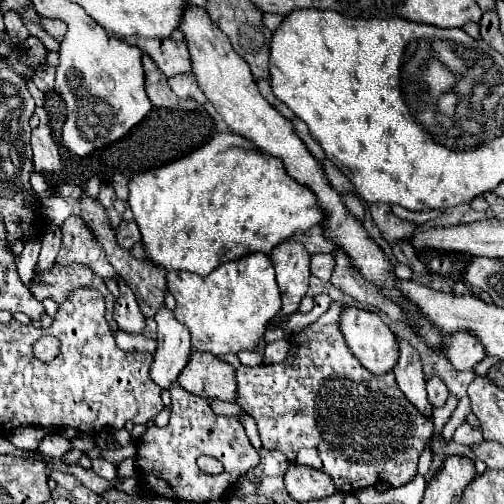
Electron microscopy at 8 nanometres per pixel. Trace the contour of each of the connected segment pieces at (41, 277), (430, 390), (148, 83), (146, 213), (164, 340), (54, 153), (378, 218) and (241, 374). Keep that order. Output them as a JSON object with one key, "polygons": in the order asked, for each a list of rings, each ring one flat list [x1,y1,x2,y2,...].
{"polygons":[[[53,263,47,271,35,273,35,277,29,283,29,289,31,289,31,293,37,301,49,297,49,299,61,303,69,295,69,291,73,291,77,285,91,285,91,287,95,287,103,293,105,303,107,303,109,329,117,331,117,323,113,319,115,297,107,291,105,281,101,277,97,277,93,271,89,271,89,267,85,267,85,265,79,265,79,263,73,263,73,265]],[[431,377,431,379,427,379,427,395,429,395,429,403,433,407,441,407,441,405,445,405,449,391,439,377]],[[143,55,143,69,145,69,145,89,153,103,153,107,169,107,169,109,195,109,193,99,181,99,173,95,167,77,161,69,155,67,155,61,147,55]],[[215,133,207,145,191,155,135,175,129,181,129,191,129,205,139,225,147,259,165,271,191,271,201,277,209,275,221,263,241,259,253,251,269,253,297,229,305,231,321,225,325,219,315,195,291,179,277,157,251,149,249,141,237,133]],[[165,307,157,311,155,321,159,325,157,351,153,355,149,375,161,389,169,389,189,361,191,337,189,337,189,331,175,319,173,311]],[[37,107,35,109,37,117,41,119,39,127,33,129,31,135,31,147,33,147,33,163,35,163,35,173,45,173,45,171,59,171,63,167,57,145,53,143,51,129,49,129,49,115,45,109]],[[373,203,369,207,369,211,371,211,371,217,377,223,377,227,387,243,395,243,415,229,415,223,409,223,409,221,395,217,391,213,391,207,385,203]],[[333,301,329,311,315,323,299,333,293,333,289,337,289,353,281,363,257,367,241,365,237,369,237,403,255,419,265,449,281,451,291,463,309,465,327,473,337,491,357,493,379,483,401,487,415,477,419,455,425,441,433,435,433,423,405,399,393,373,377,377,355,359,339,329,341,311,343,303]]]}

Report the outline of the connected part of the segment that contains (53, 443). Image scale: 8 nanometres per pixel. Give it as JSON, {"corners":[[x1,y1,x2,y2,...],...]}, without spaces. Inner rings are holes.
{"corners":[[53,433,53,435,47,435,43,441,41,441,41,445,39,445,39,451,41,453,45,453,45,455,49,455,49,457,63,457,63,455,67,455,69,451,71,451,71,441,69,439,65,439,63,435,59,435,59,433]]}

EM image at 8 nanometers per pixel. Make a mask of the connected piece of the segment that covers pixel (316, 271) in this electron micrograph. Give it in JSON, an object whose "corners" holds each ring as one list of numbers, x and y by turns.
{"corners":[[315,253,311,259,311,273,323,281,331,279,333,267,335,267,333,253]]}

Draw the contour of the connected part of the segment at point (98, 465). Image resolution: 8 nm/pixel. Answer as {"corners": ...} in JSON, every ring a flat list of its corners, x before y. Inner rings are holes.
{"corners":[[101,457,93,459,93,471,95,471,99,477,107,479,107,481,113,481,113,479,117,477,117,467,115,467,113,463,101,459]]}

